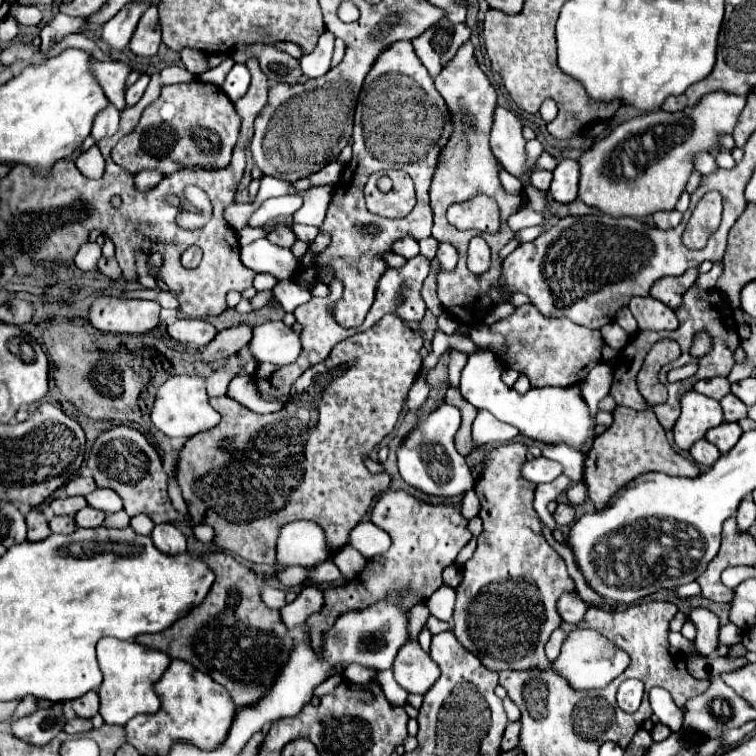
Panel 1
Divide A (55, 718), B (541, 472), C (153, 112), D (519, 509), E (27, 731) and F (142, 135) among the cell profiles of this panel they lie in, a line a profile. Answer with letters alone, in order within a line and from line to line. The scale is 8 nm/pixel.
A E
B
C F
D

